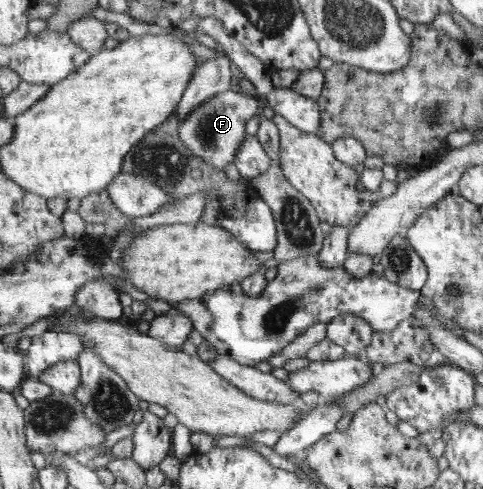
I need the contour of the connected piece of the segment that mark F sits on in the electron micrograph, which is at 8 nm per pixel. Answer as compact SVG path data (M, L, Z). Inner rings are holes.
M233 88L193 110L193 114L179 125L179 138L196 156L223 170L226 164L235 164L236 155L246 140L246 124L260 112L262 105L263 99L257 95Z

